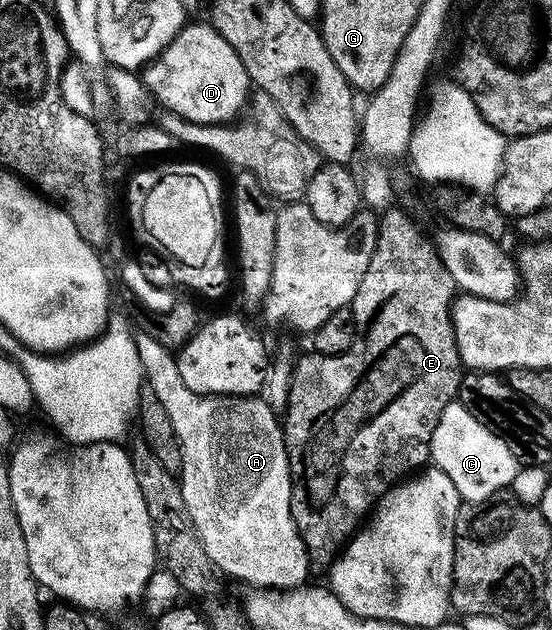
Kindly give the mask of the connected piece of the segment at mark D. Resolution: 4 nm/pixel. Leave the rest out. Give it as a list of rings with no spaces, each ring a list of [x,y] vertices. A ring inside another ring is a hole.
[[[191,20],[171,43],[141,71],[148,95],[164,107],[164,111],[197,124],[230,124],[243,113],[253,83],[241,56],[206,21]]]

